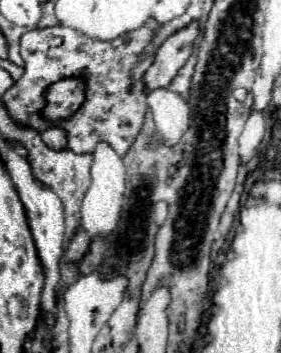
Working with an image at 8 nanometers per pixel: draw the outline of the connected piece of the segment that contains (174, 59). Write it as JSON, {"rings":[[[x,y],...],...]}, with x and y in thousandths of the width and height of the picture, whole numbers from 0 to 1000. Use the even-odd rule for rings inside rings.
{"rings":[[[687,62],[680,74],[623,91],[573,125],[573,136],[552,147],[544,181],[509,210],[509,238],[523,266],[566,249],[594,249],[609,238],[609,227],[630,215],[630,204],[680,159],[687,113],[701,108],[701,96],[708,96],[708,74],[701,62]]]}

